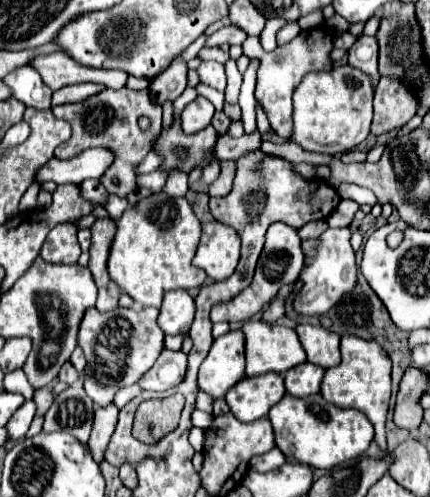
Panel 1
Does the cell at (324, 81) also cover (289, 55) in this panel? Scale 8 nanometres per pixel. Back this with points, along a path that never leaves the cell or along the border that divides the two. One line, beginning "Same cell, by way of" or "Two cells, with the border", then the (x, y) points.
Two cells, with the border (289, 139), (292, 132), (292, 97), (295, 88), (303, 81), (307, 74), (329, 71), (334, 66)

